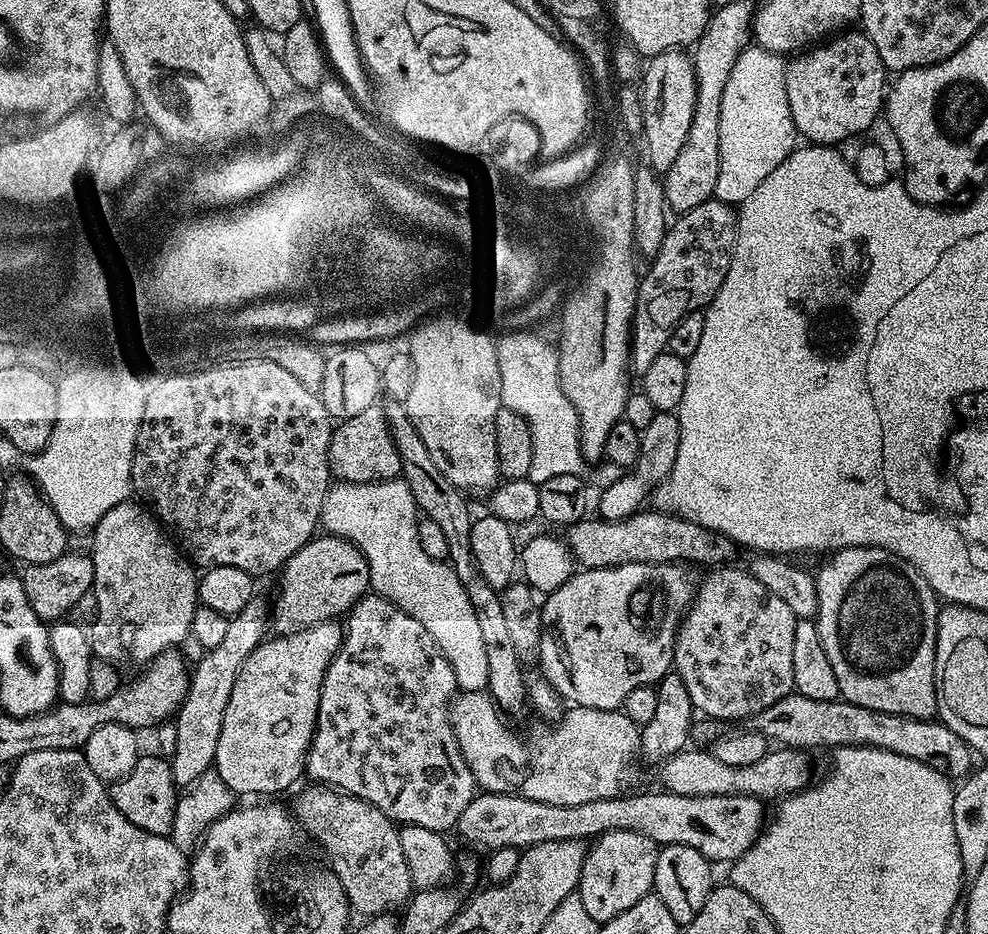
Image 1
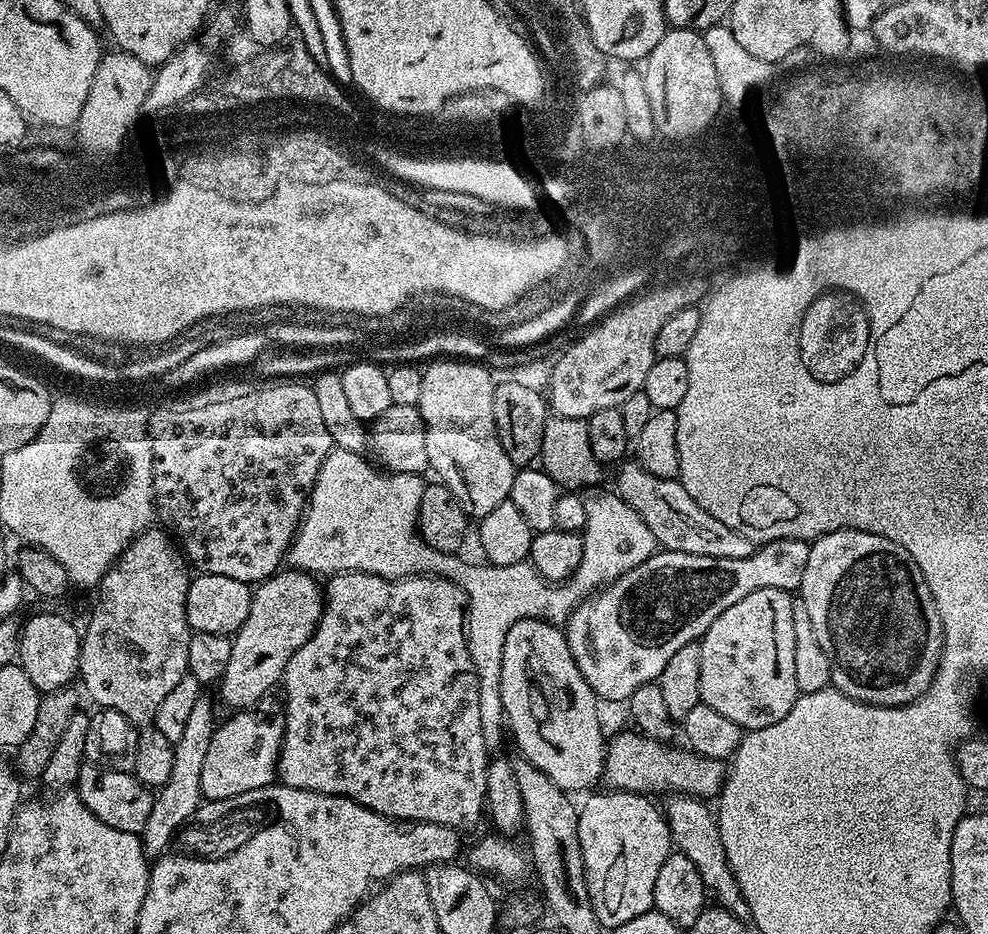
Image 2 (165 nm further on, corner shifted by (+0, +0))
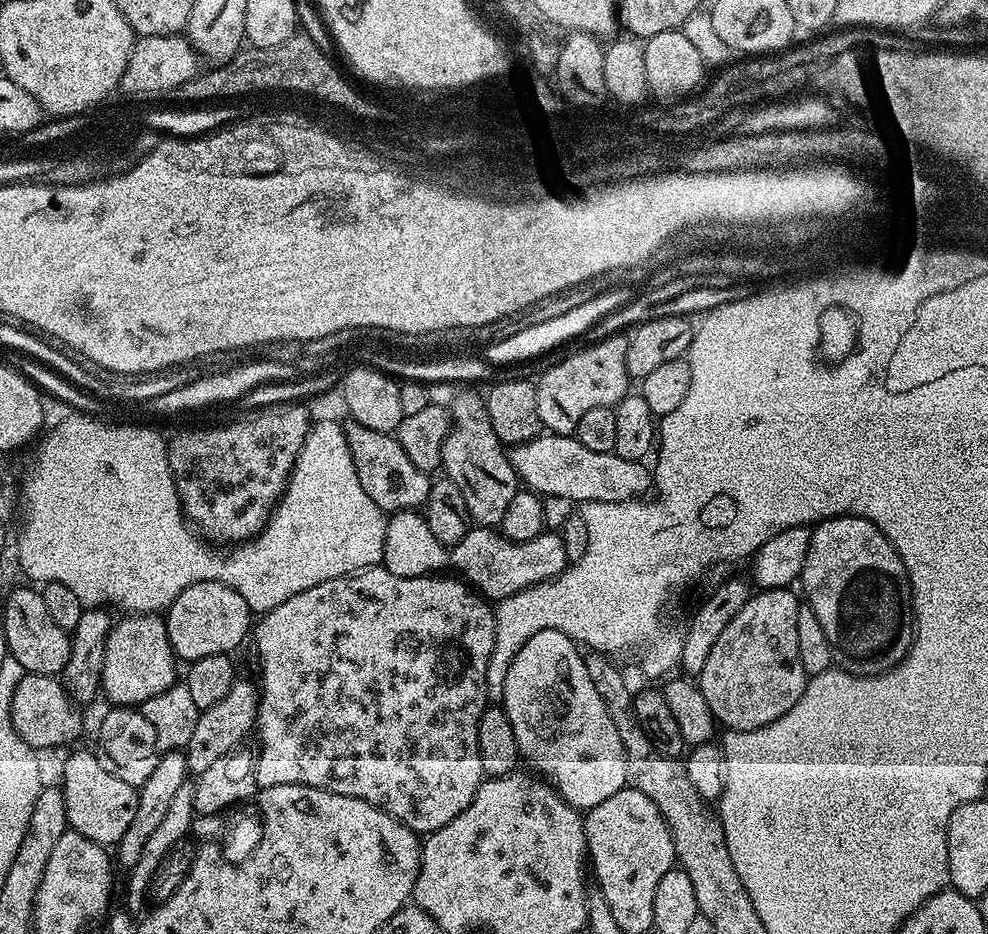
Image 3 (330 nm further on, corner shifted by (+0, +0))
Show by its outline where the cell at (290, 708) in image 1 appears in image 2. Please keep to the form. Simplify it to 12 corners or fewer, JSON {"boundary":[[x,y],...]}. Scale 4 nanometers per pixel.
{"boundary":[[264,695],[217,727],[205,801],[271,785],[286,708]]}

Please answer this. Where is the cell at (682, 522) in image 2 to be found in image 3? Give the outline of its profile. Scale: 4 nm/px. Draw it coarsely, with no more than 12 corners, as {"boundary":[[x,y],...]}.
{"boundary":[[537,434],[508,452],[541,497],[643,497],[647,463]]}

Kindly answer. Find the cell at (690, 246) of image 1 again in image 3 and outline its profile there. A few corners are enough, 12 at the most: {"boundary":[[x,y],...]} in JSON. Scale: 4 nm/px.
{"boundary":[[628,336],[606,337],[535,381],[537,418],[573,435],[578,418],[629,395]]}

